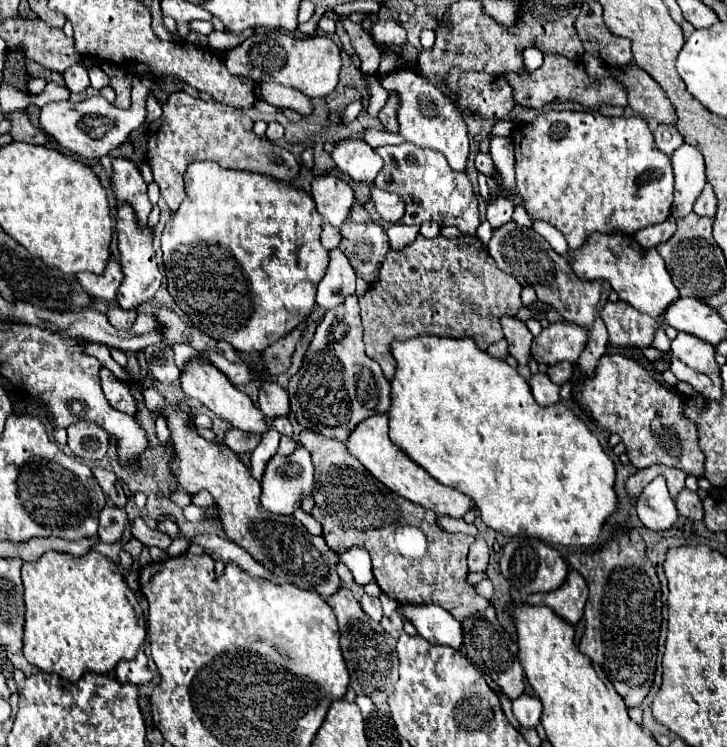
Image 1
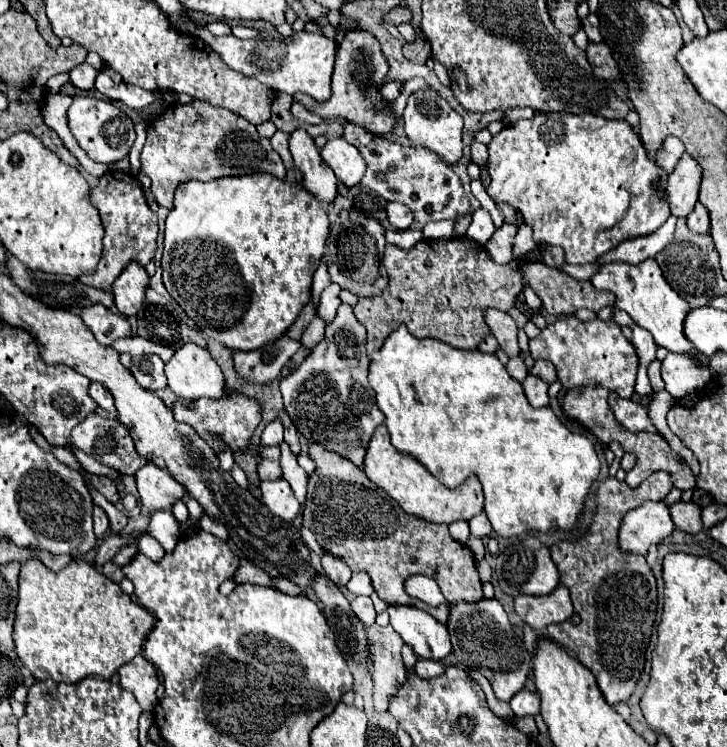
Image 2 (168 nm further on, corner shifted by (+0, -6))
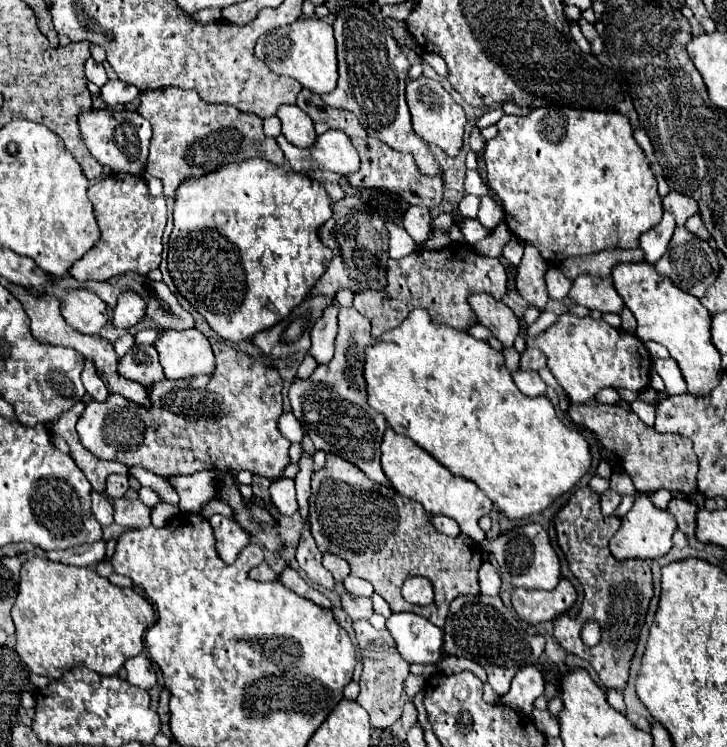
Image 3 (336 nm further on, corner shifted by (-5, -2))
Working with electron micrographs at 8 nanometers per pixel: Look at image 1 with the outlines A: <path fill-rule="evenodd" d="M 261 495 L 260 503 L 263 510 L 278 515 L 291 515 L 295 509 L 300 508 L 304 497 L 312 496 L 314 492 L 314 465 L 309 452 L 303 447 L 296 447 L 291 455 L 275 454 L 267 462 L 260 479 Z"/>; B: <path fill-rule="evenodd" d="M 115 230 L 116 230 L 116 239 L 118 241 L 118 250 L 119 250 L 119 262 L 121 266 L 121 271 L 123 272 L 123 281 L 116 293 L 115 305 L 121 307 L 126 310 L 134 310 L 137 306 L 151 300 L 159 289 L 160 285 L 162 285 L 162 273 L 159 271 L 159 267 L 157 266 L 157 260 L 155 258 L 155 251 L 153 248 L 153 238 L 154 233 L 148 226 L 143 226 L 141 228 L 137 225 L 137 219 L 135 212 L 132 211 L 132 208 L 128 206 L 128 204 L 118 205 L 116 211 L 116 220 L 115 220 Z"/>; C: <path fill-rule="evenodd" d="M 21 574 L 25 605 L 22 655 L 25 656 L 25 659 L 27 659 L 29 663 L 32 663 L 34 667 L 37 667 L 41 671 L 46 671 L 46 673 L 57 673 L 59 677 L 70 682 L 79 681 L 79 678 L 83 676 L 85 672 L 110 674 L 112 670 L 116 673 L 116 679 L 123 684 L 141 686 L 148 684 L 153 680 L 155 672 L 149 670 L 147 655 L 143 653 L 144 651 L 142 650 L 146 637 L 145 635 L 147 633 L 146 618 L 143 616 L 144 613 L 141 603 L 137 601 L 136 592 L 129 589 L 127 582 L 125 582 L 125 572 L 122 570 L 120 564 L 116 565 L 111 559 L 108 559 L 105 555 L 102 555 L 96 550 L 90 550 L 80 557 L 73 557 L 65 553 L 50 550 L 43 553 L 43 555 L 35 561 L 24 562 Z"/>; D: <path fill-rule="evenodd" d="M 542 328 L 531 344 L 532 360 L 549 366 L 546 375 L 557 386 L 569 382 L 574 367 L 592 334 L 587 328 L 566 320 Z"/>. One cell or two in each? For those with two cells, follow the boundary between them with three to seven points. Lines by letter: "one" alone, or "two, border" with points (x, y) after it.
A: one
B: one
C: two, border (141, 648), (130, 659), (121, 660), (115, 666), (115, 669)
D: two, border (549, 366), (558, 360), (568, 360), (574, 366)

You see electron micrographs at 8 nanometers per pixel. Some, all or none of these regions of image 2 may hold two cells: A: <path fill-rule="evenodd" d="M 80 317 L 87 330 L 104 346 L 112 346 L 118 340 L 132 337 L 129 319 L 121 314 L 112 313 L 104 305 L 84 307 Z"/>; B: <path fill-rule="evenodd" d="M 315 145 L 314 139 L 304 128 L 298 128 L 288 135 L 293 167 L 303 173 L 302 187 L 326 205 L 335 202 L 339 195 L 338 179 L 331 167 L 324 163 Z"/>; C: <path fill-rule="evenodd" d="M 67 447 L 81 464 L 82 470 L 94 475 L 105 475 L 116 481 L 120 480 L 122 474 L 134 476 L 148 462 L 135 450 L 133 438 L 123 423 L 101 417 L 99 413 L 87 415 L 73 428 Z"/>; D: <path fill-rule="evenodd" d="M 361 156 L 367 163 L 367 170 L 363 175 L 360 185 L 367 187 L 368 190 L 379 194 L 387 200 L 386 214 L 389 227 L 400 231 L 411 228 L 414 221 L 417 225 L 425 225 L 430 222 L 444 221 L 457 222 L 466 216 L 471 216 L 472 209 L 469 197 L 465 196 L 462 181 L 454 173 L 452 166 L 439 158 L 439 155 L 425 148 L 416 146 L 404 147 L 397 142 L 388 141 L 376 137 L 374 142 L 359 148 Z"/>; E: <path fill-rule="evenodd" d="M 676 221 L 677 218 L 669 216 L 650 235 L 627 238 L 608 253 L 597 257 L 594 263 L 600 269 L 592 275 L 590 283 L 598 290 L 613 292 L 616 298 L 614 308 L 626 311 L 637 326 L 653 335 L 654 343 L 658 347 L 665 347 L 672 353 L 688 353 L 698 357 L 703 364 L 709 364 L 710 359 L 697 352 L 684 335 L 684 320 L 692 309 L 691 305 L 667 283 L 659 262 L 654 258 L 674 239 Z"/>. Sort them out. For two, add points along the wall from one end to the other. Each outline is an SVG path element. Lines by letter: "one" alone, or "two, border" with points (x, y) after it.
A: one
B: one
C: two, border (69, 444), (78, 447), (97, 460), (114, 468), (120, 475)
D: two, border (387, 202), (390, 200), (402, 202), (409, 209), (414, 220)
E: two, border (653, 258), (650, 257), (635, 264), (612, 261), (600, 266)

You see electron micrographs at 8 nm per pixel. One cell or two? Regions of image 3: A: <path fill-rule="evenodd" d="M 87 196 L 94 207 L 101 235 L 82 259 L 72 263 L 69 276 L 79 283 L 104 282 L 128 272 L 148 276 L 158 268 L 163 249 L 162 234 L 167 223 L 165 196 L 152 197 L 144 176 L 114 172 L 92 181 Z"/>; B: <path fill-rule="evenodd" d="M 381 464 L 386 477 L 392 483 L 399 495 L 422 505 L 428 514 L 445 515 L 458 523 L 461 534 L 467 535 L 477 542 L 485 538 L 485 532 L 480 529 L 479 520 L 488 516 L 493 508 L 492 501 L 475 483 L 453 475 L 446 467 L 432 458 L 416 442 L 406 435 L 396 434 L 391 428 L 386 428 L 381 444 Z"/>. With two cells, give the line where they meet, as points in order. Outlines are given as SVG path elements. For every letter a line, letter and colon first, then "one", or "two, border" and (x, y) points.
A: one
B: one

